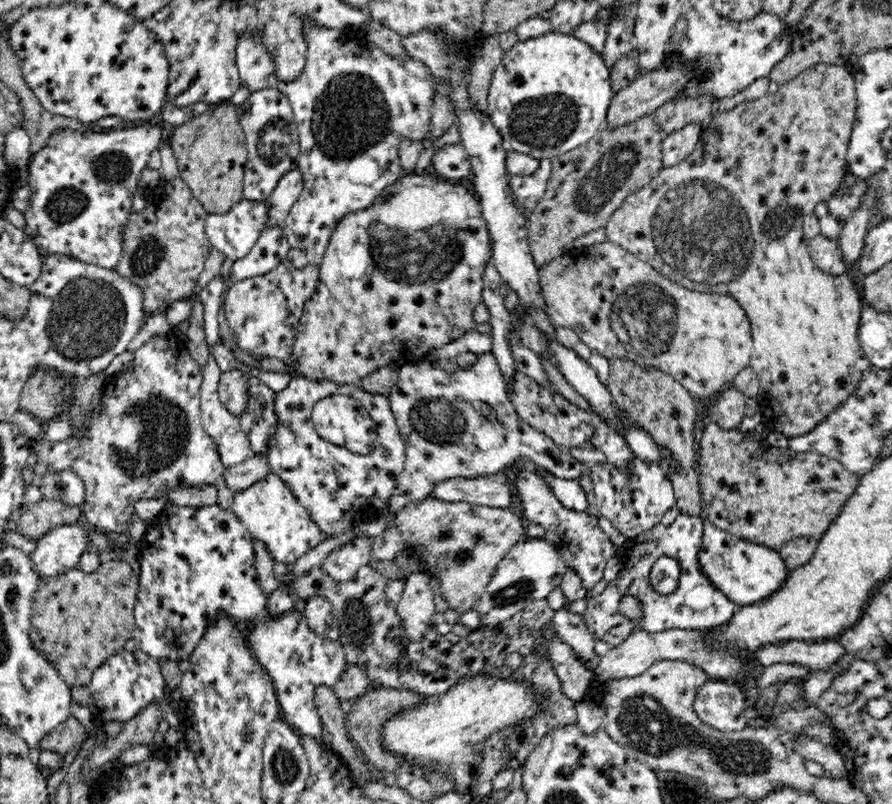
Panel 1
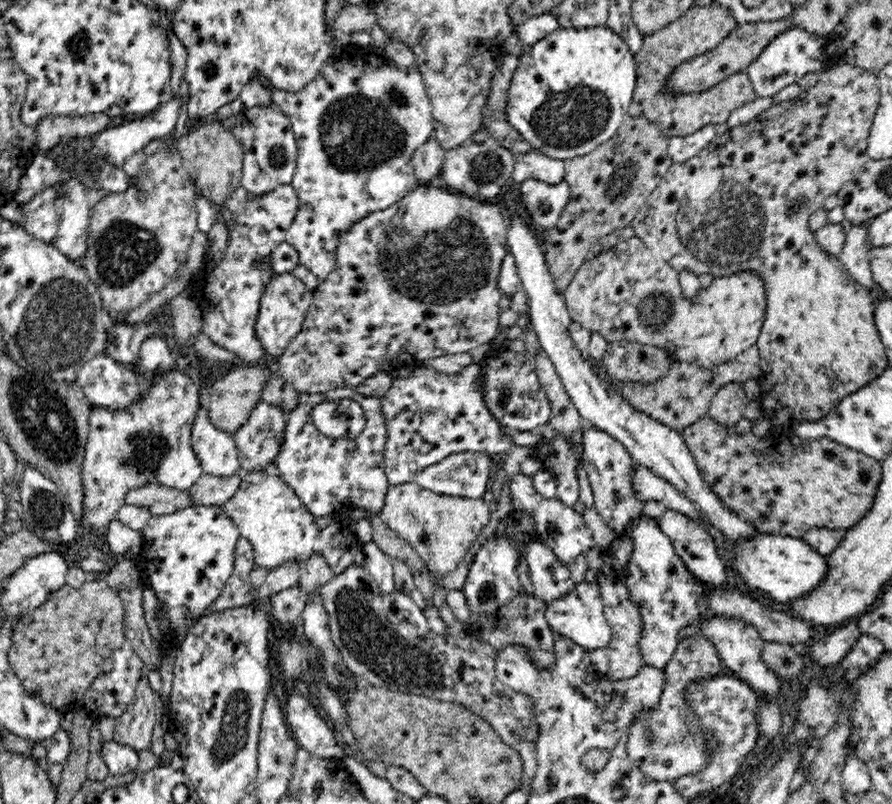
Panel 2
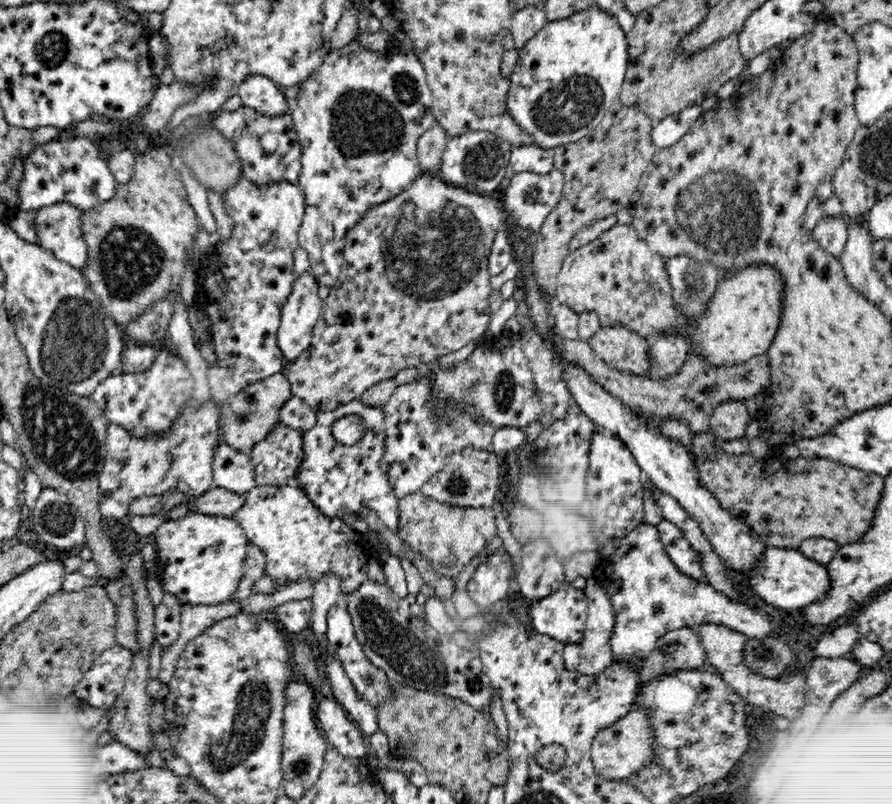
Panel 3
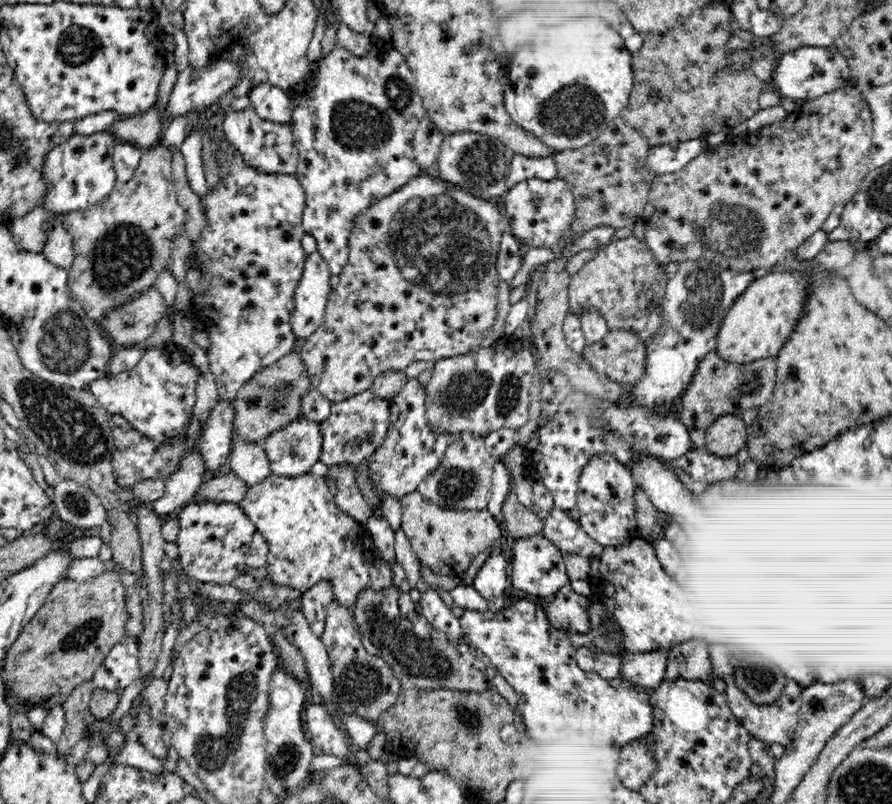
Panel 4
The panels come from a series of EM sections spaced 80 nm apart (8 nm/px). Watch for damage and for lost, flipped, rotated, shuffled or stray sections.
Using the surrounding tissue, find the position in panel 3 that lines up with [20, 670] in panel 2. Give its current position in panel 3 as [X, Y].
[6, 669]

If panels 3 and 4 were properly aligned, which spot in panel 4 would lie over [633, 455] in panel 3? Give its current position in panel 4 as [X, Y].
[624, 468]

